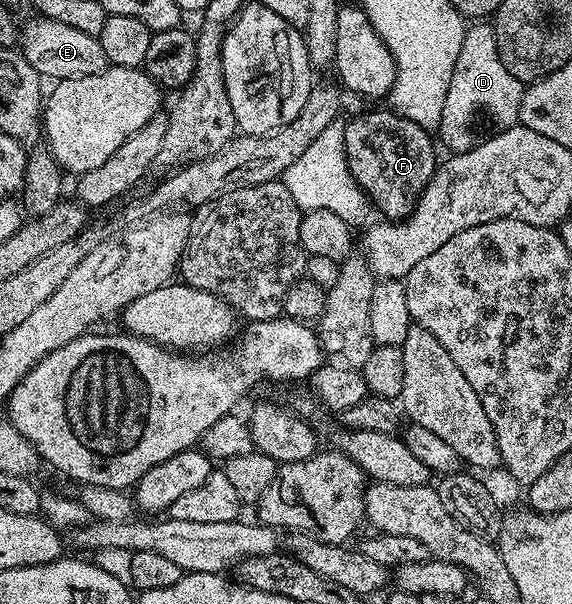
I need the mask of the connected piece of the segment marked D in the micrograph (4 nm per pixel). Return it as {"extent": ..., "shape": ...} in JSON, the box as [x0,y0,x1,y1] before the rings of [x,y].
{"extent":[437,24,523,153],"shape":[[[471,24],[464,35],[464,43],[460,43],[460,55],[456,55],[456,71],[452,71],[448,99],[444,99],[444,115],[437,127],[437,132],[442,133],[443,143],[450,148],[449,152],[467,153],[474,148],[476,136],[470,130],[470,116],[477,109],[487,109],[499,121],[499,126],[519,124],[523,92],[523,81],[516,79],[500,59],[493,24]]]}

